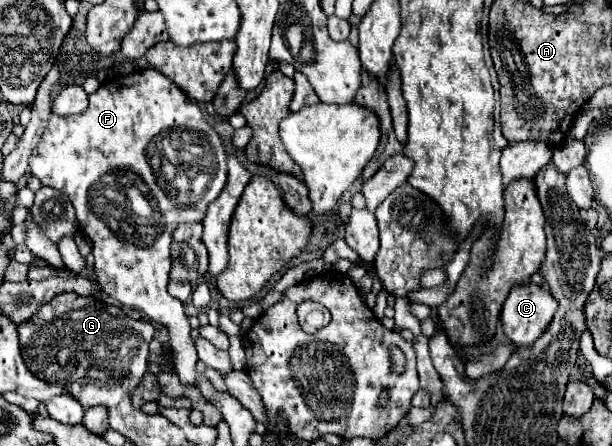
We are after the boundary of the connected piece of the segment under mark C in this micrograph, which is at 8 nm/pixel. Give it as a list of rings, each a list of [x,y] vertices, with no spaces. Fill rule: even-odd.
[[[514,285],[502,307],[502,327],[516,347],[530,347],[556,313],[556,301],[538,285]]]

